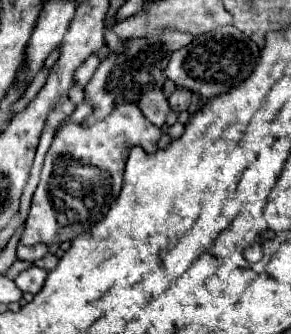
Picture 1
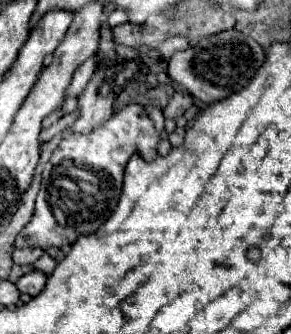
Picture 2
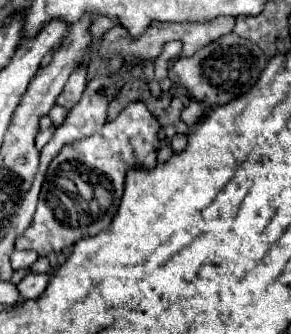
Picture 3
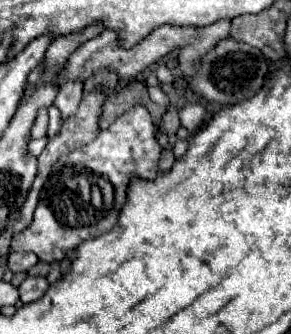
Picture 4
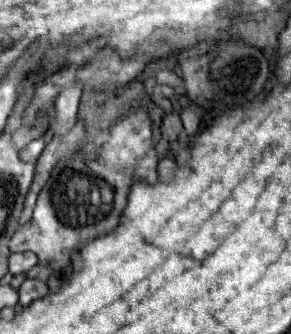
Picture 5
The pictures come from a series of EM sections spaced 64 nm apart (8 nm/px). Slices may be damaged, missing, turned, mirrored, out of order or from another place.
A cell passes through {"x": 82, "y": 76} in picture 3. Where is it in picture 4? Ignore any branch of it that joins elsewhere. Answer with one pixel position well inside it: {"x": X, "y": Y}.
{"x": 69, "y": 97}

